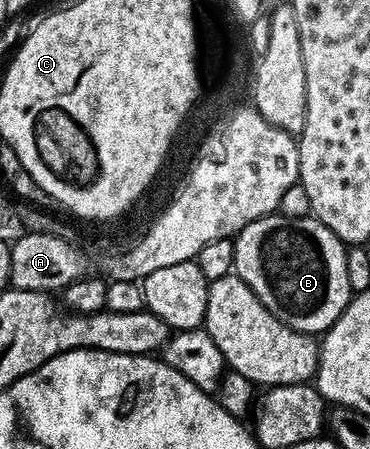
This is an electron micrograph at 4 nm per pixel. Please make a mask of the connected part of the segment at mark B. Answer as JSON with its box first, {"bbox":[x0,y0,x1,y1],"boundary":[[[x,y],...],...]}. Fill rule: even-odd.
{"bbox":[234,215,354,335],"boundary":[[[269,215],[254,219],[234,238],[234,273],[290,328],[323,335],[342,315],[354,294],[346,279],[348,249],[315,217]]]}

